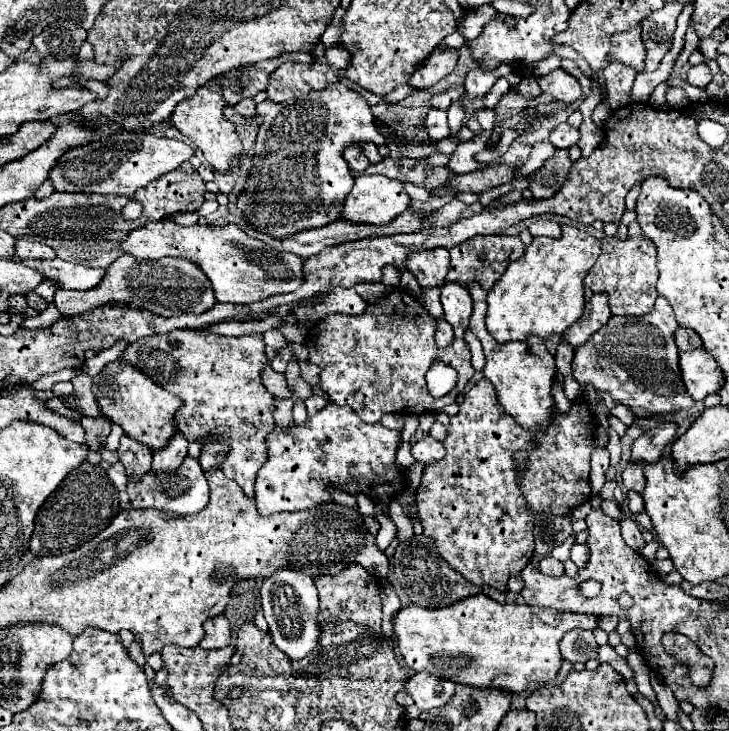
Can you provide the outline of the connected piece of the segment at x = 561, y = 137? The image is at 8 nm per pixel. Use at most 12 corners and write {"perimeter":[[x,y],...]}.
{"perimeter":[[560,124],[548,140],[556,148],[570,148],[580,132],[570,124]]}

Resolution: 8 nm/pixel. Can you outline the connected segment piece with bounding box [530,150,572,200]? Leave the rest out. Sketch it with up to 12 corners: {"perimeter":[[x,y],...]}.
{"perimeter":[[556,150],[532,174],[530,192],[546,200],[562,188],[572,160]]}

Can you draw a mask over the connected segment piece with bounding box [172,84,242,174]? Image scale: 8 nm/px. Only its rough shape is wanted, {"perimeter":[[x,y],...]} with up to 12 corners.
{"perimeter":[[208,84],[182,100],[174,126],[228,174],[242,142]]}

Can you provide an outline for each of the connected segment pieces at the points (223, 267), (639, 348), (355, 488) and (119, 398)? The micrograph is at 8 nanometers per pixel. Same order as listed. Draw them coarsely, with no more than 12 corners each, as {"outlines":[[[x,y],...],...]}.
{"outlines":[[[172,220],[122,242],[138,260],[186,256],[218,302],[252,304],[302,284],[304,260],[234,224]],[[674,310],[610,316],[574,352],[580,384],[636,418],[694,406]],[[328,404],[268,436],[262,516],[366,494],[388,514],[400,434]],[[130,364],[94,376],[110,422],[154,452],[178,432],[184,402]]]}

